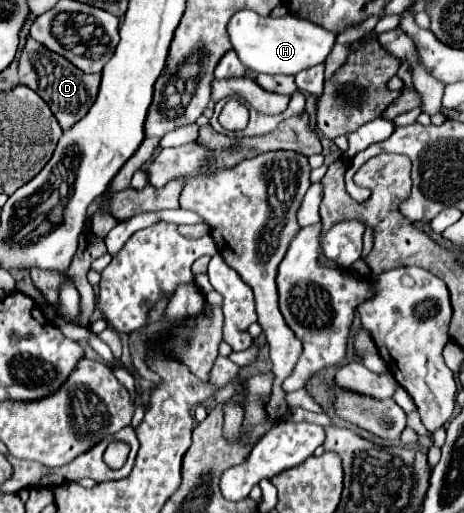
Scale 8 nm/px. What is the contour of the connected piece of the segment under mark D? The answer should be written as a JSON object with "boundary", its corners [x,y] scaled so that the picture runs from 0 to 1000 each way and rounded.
{"boundary":[[[67,70],[58,74],[54,97],[45,101],[41,152],[45,152],[45,164],[75,175],[106,203],[114,226],[123,230],[123,238],[131,242],[136,253],[149,253],[162,238],[170,238],[192,218],[192,211],[200,207],[200,199],[209,191],[213,160],[218,160],[218,144],[175,140],[170,133],[149,125],[149,117],[140,117],[136,109],[123,109],[97,94],[88,94],[88,86],[80,86]]]}

